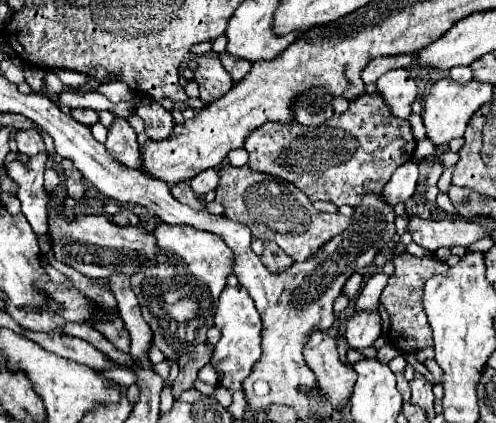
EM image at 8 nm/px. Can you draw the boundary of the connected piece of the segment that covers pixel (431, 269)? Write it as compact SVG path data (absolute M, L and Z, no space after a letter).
M402 252L402 254L394 256L394 266L396 266L396 272L388 278L388 284L380 296L380 302L386 306L386 310L392 318L388 338L390 338L390 344L400 348L402 352L416 352L426 346L432 346L432 328L426 320L424 306L422 306L424 282L438 272L446 272L448 264L440 258L436 258L434 254L430 258L418 258L408 252Z

